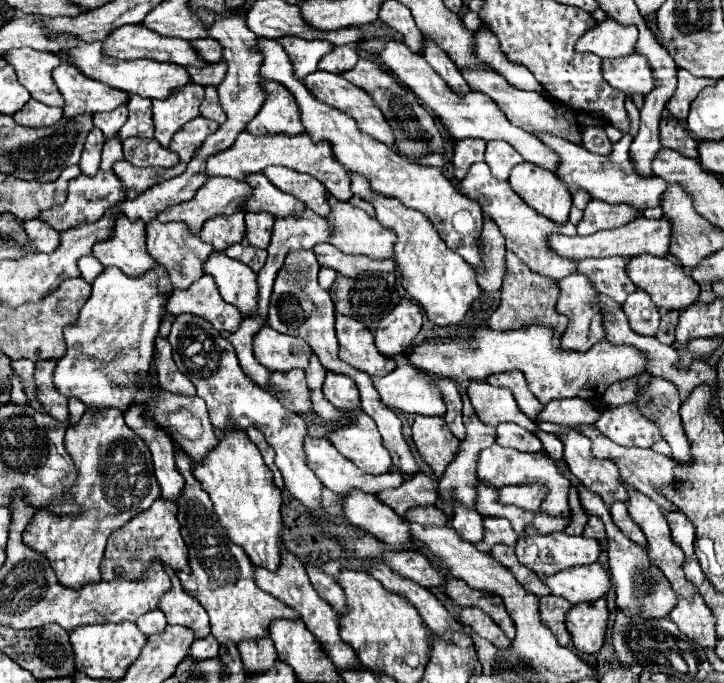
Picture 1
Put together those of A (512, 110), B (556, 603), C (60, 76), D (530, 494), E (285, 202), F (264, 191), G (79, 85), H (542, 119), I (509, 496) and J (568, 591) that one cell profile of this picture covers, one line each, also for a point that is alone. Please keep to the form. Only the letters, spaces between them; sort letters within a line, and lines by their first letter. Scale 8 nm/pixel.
A H
B
C G
D I
E F
J

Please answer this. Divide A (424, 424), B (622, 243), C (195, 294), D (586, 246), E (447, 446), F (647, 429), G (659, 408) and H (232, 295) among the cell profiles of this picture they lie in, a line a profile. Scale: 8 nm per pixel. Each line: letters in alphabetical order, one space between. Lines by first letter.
A E
B D
C
F
G
H

